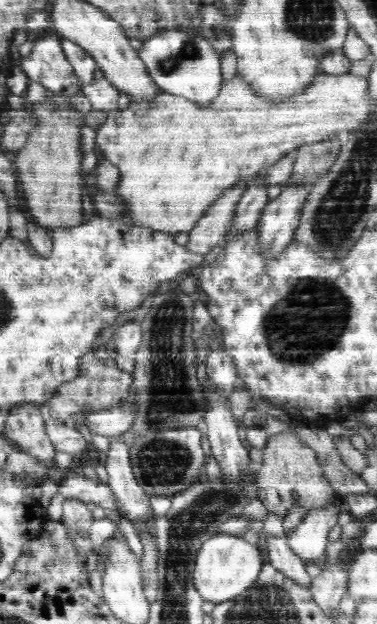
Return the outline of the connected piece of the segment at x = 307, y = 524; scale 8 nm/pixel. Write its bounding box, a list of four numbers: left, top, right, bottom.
[287,499,346,563]

